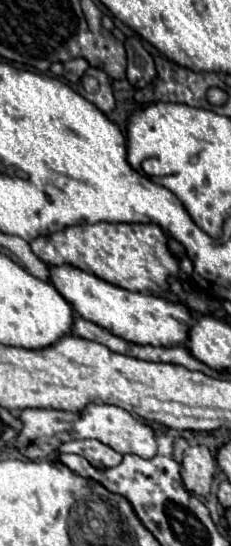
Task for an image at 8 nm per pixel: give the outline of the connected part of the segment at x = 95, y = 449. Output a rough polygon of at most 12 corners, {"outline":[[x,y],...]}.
{"outline":[[71,440],[59,454],[79,454],[95,468],[119,466],[123,456],[99,440]]}

